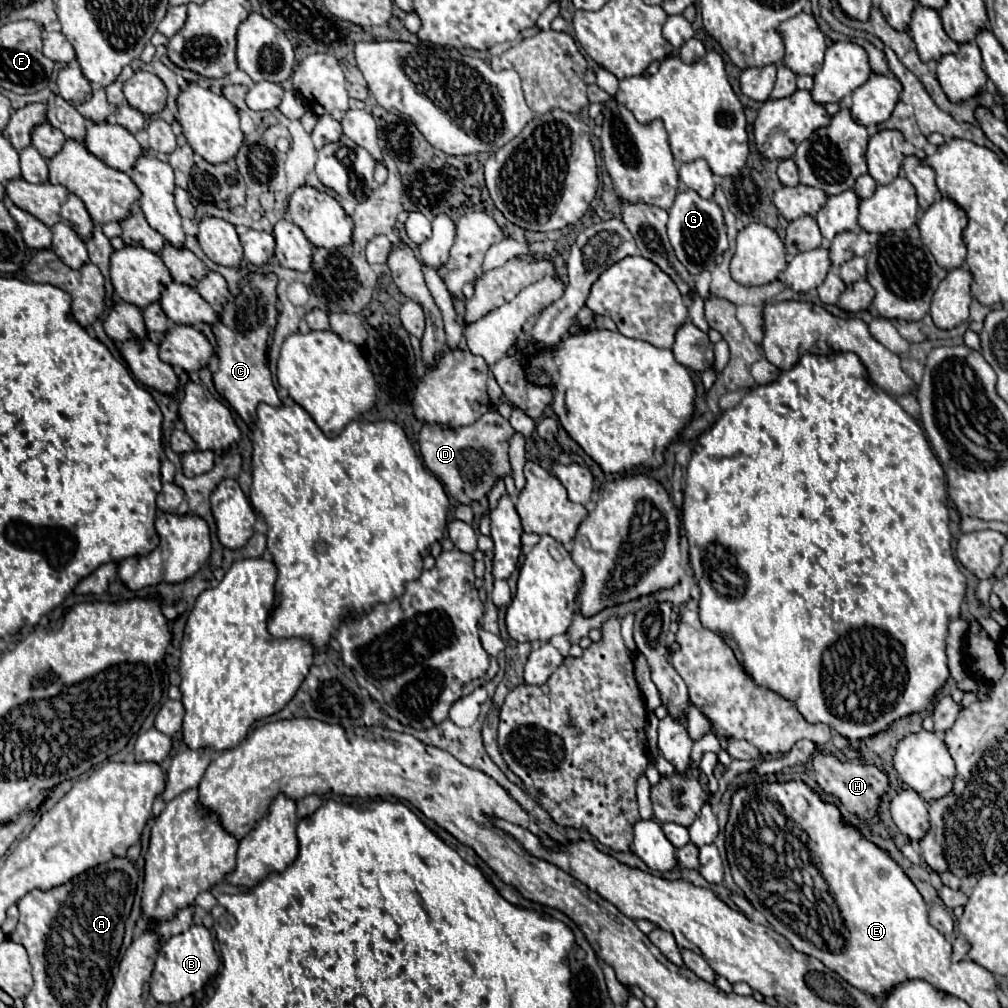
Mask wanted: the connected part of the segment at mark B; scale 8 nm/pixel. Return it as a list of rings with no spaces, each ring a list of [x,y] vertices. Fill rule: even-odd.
[[[191,926],[191,930],[181,932],[169,938],[155,960],[153,978],[151,978],[151,996],[161,1004],[181,1002],[185,996],[199,992],[205,982],[217,972],[219,968],[219,954],[215,952],[213,936],[205,926]]]

